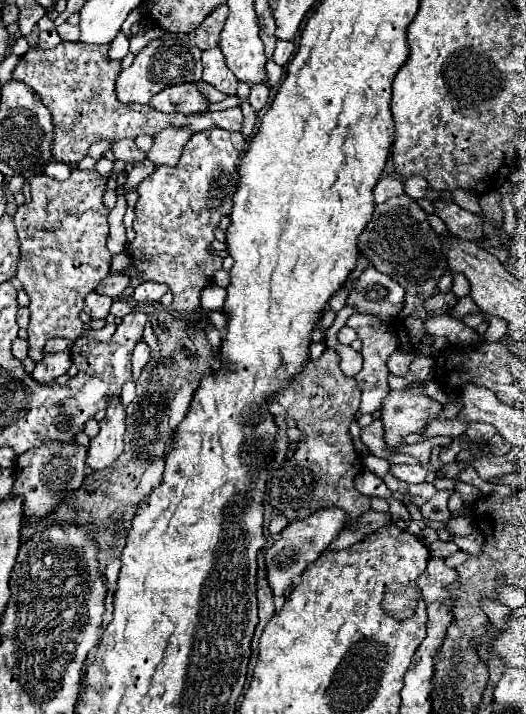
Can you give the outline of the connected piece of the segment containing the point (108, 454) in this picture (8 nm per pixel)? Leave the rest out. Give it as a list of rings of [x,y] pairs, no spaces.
[[[119,398],[109,400],[107,416],[103,422],[99,422],[99,434],[91,440],[87,464],[91,470],[99,472],[109,468],[119,454],[123,452],[123,434],[125,434],[125,410],[121,406]]]

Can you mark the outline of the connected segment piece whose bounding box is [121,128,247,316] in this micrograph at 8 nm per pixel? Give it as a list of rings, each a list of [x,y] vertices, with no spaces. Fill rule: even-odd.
[[[221,128],[195,132],[191,140],[185,144],[177,166],[173,168],[157,166],[155,172],[137,186],[139,202],[135,206],[135,220],[133,220],[135,240],[129,244],[129,256],[131,256],[131,266],[137,268],[139,276],[131,276],[127,270],[121,270],[121,274],[129,276],[133,288],[137,288],[137,284],[143,280],[169,284],[173,292],[171,308],[181,316],[195,316],[199,312],[201,292],[205,290],[205,286],[213,282],[213,274],[223,264],[223,260],[211,252],[211,242],[215,240],[213,232],[219,226],[221,218],[231,214],[235,186],[237,186],[237,164],[241,154],[245,152],[245,144],[247,142],[241,136],[241,132],[227,132]]]

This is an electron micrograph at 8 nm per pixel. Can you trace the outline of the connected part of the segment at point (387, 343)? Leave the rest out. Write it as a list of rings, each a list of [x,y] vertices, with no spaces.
[[[353,314],[349,320],[347,320],[347,326],[355,328],[355,332],[359,334],[359,340],[363,342],[363,368],[361,372],[355,376],[359,388],[361,388],[361,414],[373,414],[377,410],[381,410],[381,404],[383,404],[383,398],[385,394],[389,394],[389,386],[387,386],[387,376],[389,376],[389,370],[387,370],[387,358],[397,350],[397,334],[395,330],[385,324],[385,330],[383,330],[383,324],[379,322],[379,318],[371,318],[369,314]]]

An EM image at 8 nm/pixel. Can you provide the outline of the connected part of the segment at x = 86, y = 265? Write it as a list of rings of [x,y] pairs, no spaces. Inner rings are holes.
[[[71,168],[71,176],[63,182],[47,174],[35,176],[31,184],[33,202],[19,206],[15,214],[15,228],[21,240],[21,260],[17,264],[17,280],[31,298],[29,322],[29,358],[43,360],[43,346],[49,338],[77,340],[81,336],[99,342],[109,341],[116,331],[115,324],[106,324],[99,330],[85,330],[79,312],[85,306],[85,296],[109,274],[113,254],[107,250],[107,216],[103,194],[111,174],[101,176],[93,170]]]

